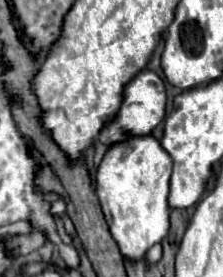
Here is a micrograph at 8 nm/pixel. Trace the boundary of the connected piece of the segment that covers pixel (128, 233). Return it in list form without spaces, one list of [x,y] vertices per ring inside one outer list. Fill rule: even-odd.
[[[153,135],[127,137],[109,145],[97,167],[95,191],[119,251],[129,259],[143,259],[147,249],[159,243],[169,231],[169,177],[171,157]]]

